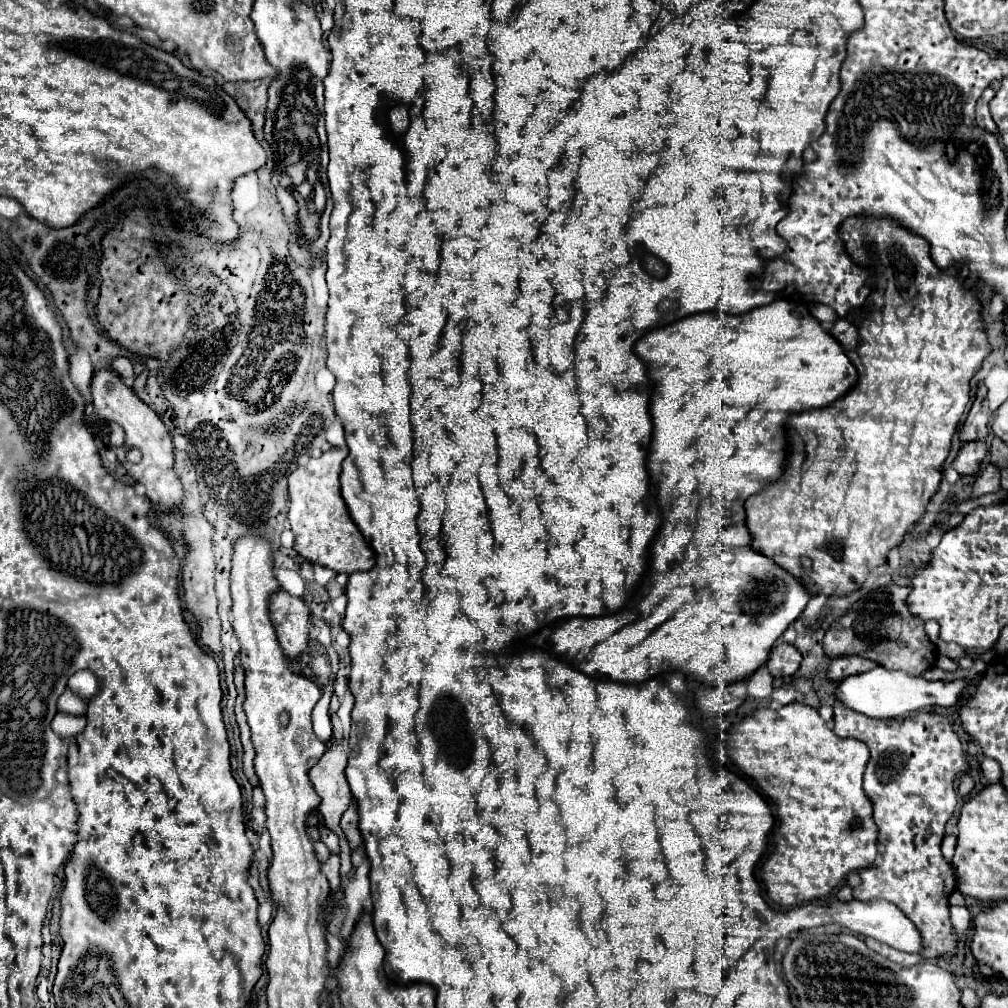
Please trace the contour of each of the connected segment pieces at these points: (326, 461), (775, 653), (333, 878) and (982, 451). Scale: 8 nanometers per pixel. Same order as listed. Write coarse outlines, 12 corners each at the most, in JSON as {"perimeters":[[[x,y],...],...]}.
{"perimeters":[[[348,448],[290,476],[294,550],[334,572],[376,564],[340,494]],[[792,644],[770,650],[766,668],[774,678],[790,678],[802,662]],[[332,854],[322,864],[332,892],[340,890],[340,858]],[[982,440],[966,442],[952,468],[976,474],[988,454]]]}

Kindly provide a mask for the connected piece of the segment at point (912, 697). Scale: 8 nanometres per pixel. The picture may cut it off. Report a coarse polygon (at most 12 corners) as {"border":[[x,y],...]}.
{"border":[[878,666],[834,698],[870,718],[952,708],[966,678],[924,680]]}

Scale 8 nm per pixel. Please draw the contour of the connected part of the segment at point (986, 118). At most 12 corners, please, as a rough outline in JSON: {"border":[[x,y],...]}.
{"border":[[986,88],[976,104],[976,124],[986,132],[996,132],[988,112],[994,90]]}

